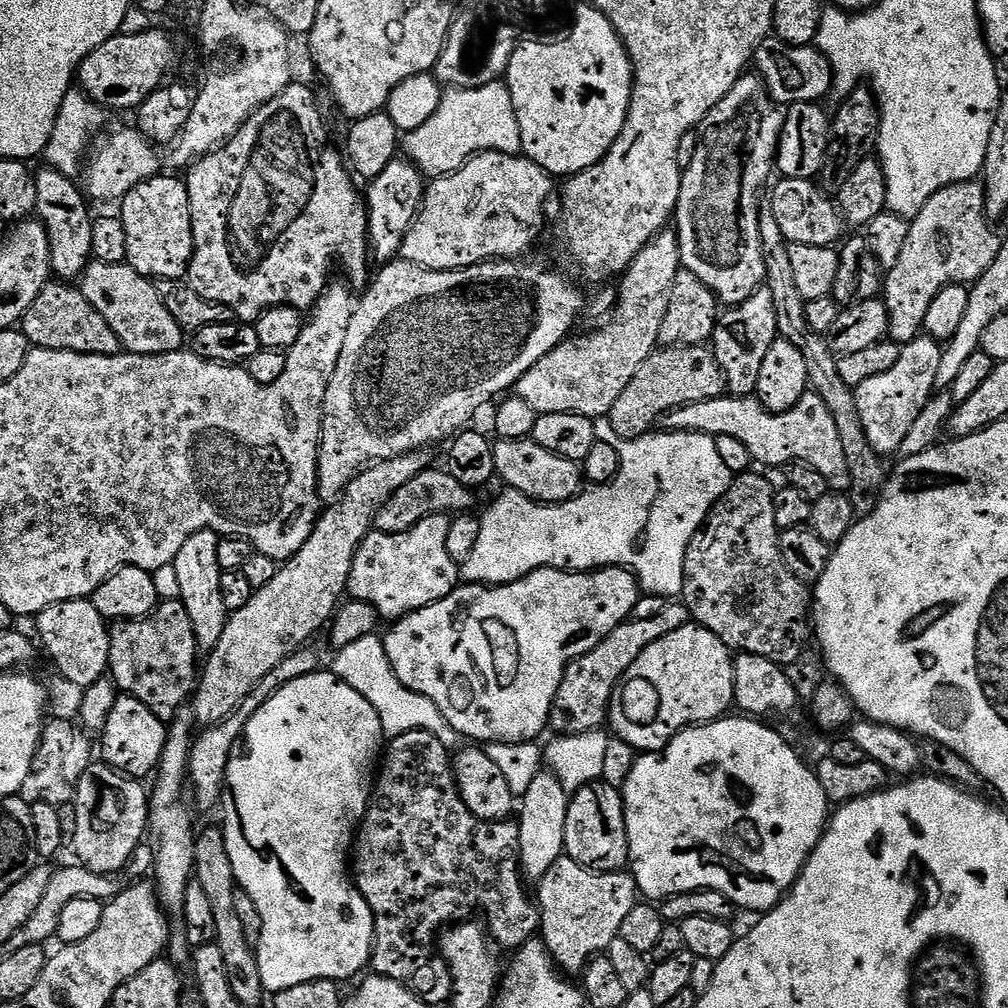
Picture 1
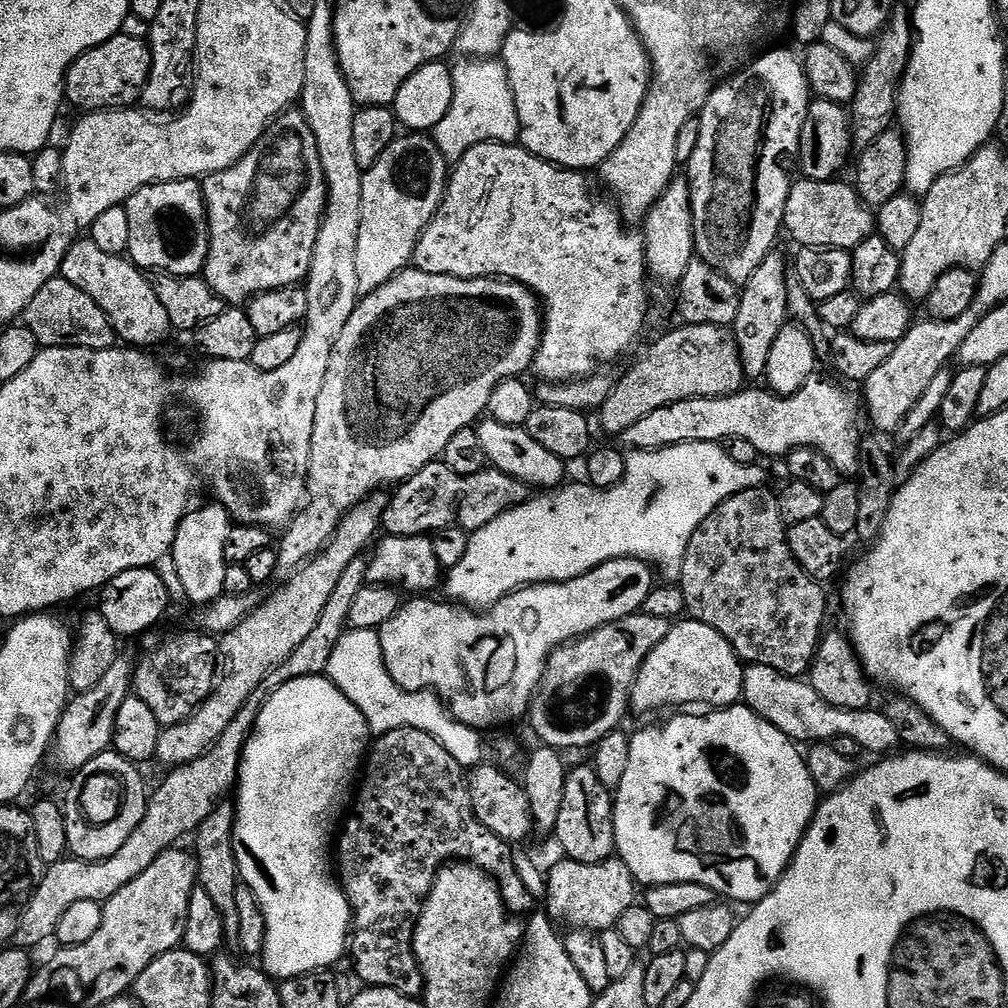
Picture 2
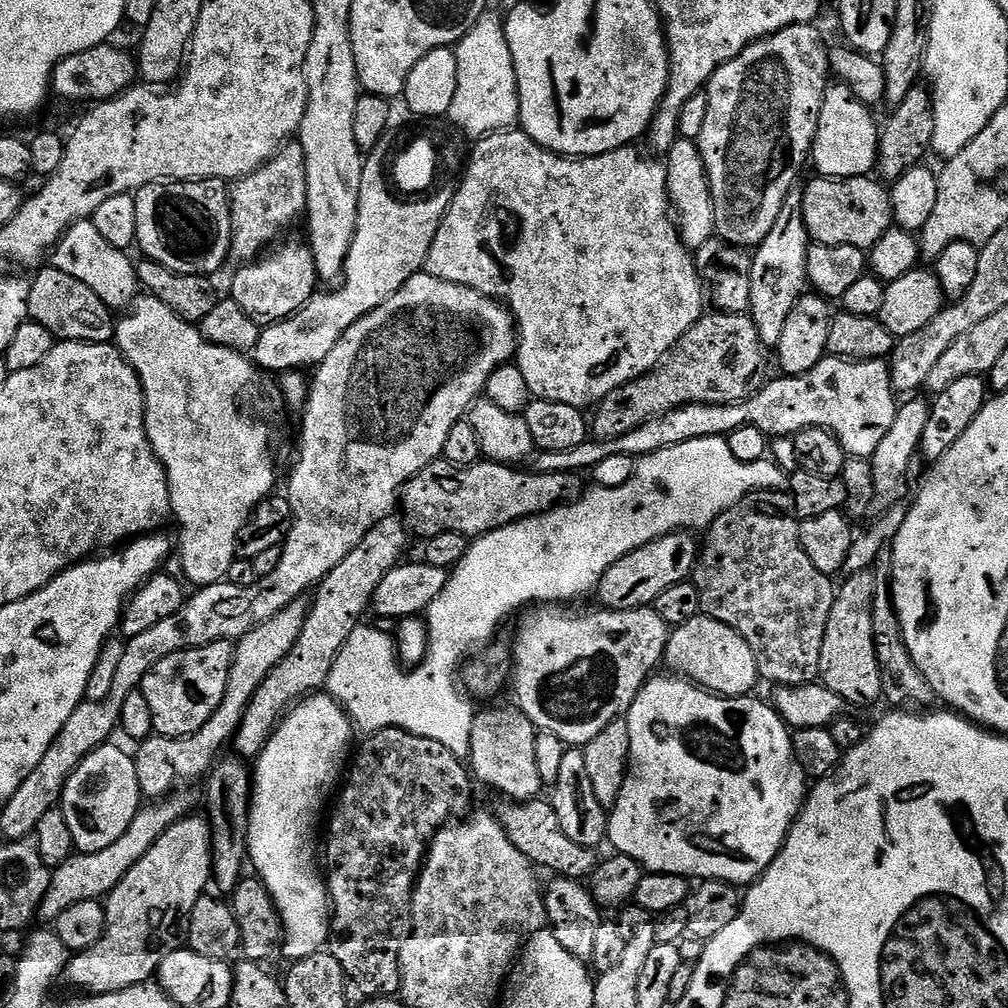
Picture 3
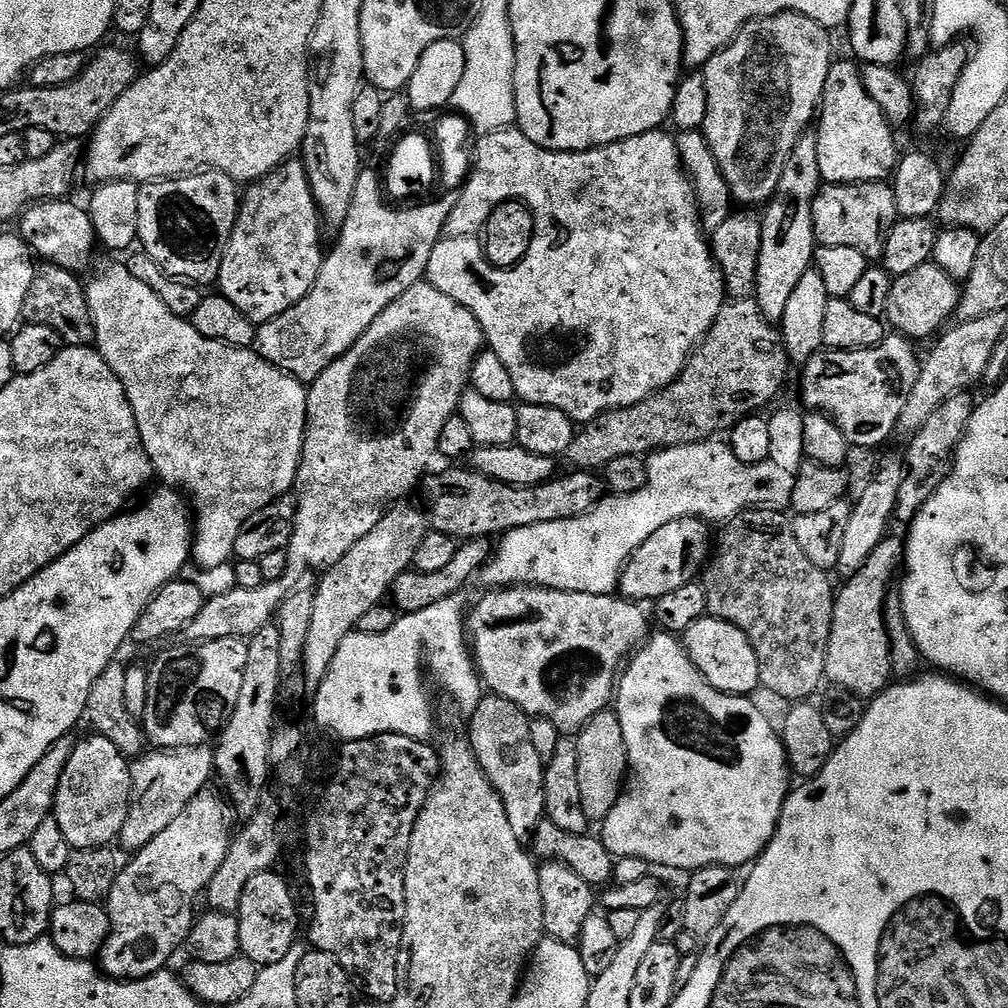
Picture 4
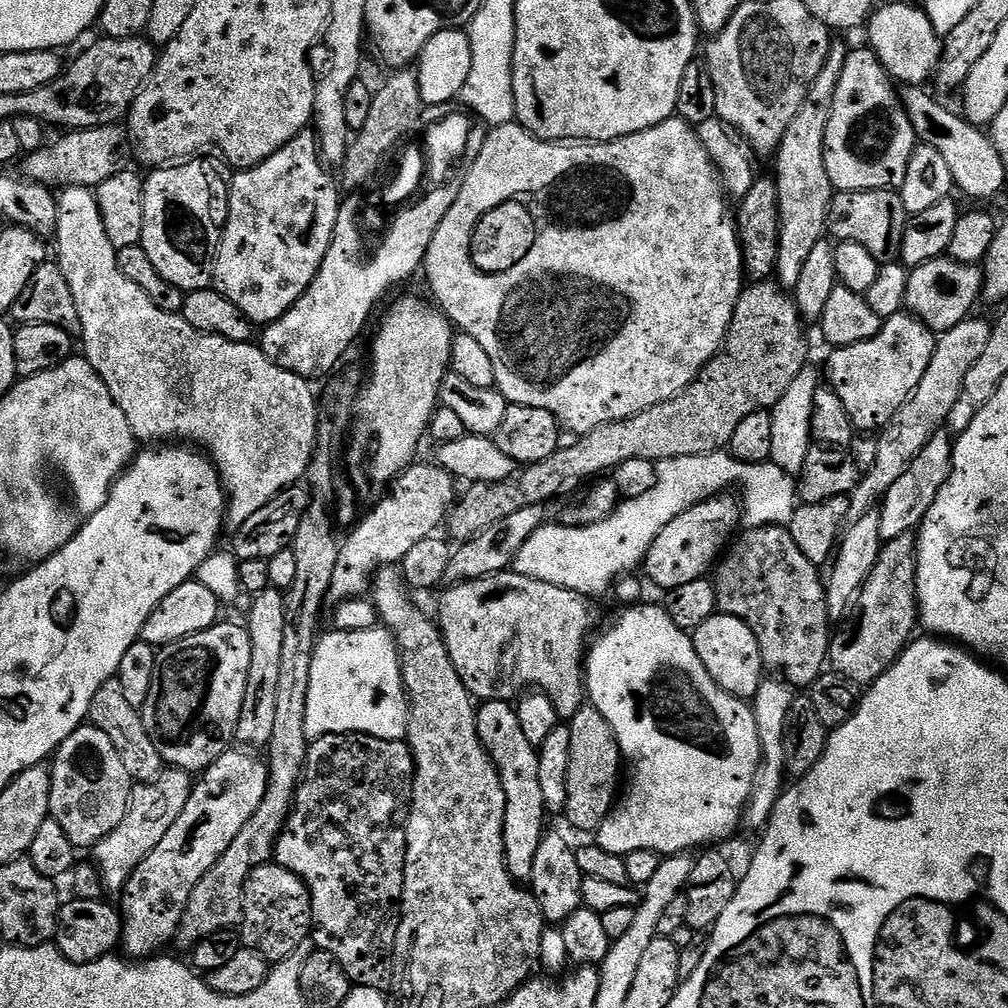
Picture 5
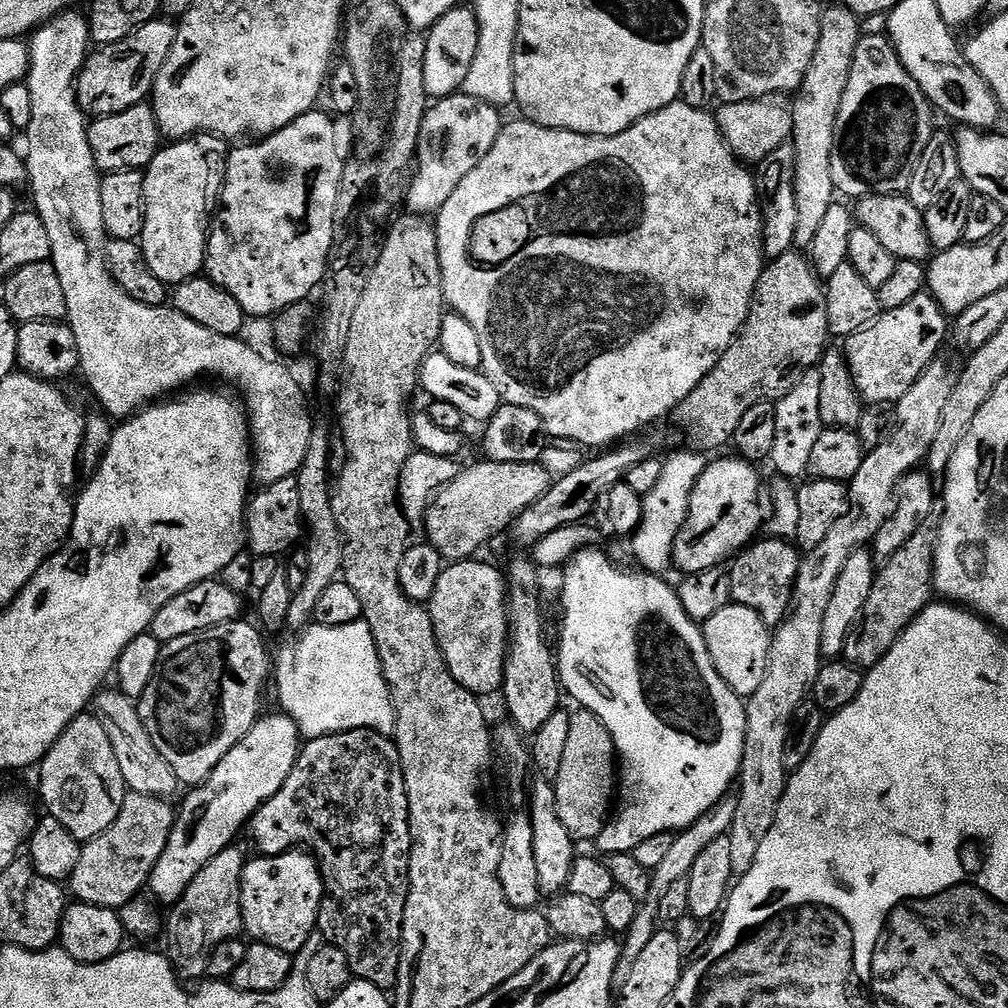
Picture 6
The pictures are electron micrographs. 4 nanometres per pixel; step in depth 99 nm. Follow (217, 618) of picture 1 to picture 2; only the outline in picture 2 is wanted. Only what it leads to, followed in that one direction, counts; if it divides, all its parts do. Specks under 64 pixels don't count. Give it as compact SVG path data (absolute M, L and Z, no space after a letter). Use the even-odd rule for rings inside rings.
M211 502L197 512L189 511L183 522L178 526L171 556L174 566L178 566L178 574L182 577L182 586L186 586L189 605L203 606L212 604L224 595L226 582L226 534L234 527L228 512L219 502Z

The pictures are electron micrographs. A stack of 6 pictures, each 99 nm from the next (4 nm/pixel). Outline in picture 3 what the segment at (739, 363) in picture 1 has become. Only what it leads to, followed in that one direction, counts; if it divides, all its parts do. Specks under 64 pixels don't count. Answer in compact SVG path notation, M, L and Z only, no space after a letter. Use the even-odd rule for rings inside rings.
M793 190L784 199L782 212L774 222L774 228L760 244L757 244L752 257L750 278L750 315L758 330L758 338L765 349L775 350L782 338L782 329L786 326L786 317L790 310L805 295L808 284L806 254L808 253L808 231L802 214L803 191Z

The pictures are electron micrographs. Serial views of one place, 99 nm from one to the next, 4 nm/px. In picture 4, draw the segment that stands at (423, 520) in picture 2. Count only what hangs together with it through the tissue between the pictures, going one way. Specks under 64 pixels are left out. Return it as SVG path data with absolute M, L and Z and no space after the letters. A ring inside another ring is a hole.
M448 466L445 472L436 472L425 475L422 480L422 488L424 484L424 500L428 503L426 507L426 515L428 517L428 523L433 529L447 536L456 537L457 541L463 542L466 540L478 540L481 538L493 538L492 536L499 537L501 534L506 532L512 532L515 528L521 528L522 526L534 526L535 524L541 524L542 522L554 522L555 520L565 520L566 518L578 518L582 514L589 512L594 506L598 506L598 502L604 499L606 495L606 489L604 487L603 479L595 471L592 470L572 470L569 471L569 476L563 476L563 474L557 475L551 480L547 480L544 484L538 486L530 486L529 488L515 488L514 486L506 486L505 484L499 484L494 482L490 478L486 478L481 472L474 472L464 466Z

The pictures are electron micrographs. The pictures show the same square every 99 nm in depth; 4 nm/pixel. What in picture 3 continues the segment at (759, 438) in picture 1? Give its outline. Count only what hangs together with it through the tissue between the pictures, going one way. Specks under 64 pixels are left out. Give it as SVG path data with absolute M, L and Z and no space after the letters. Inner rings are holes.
M825 355L823 360L801 376L781 375L780 380L769 379L759 392L753 394L748 400L740 404L687 404L681 408L675 408L659 416L656 420L646 422L638 426L638 430L630 430L630 434L622 434L622 438L613 440L598 440L589 438L582 446L574 446L574 450L550 450L549 452L537 451L531 457L530 464L538 472L575 472L583 473L598 466L598 462L605 458L611 458L614 454L626 454L627 456L649 456L663 448L678 446L682 442L690 442L707 436L727 437L728 433L738 430L749 424L758 430L762 430L769 438L793 437L796 433L807 428L824 428L842 446L849 457L857 460L871 458L874 450L882 442L882 438L890 431L890 425L898 411L898 396L892 387L892 369L887 359L883 360L843 360L841 356Z

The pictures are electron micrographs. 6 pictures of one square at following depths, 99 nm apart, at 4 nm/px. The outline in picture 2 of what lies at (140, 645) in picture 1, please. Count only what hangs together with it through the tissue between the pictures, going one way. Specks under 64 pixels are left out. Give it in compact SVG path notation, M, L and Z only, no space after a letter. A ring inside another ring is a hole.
M199 631L180 632L177 636L168 636L153 652L145 654L141 660L137 659L132 673L132 692L146 706L150 706L150 711L154 718L162 726L169 724L180 724L187 716L193 716L200 704L211 694L218 679L218 640L215 635L201 634Z

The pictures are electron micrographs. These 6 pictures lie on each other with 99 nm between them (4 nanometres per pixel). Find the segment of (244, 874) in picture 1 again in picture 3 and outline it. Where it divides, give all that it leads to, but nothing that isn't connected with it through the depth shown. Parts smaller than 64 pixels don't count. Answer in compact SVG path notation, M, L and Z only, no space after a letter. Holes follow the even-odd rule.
M309 694L303 697L303 699L281 719L280 725L276 727L276 732L270 738L268 745L261 750L254 764L252 813L248 819L248 860L250 861L251 867L252 864L256 867L255 875L266 886L266 890L272 895L272 900L276 903L276 908L280 912L280 920L284 923L282 949L284 948L285 954L289 956L289 961L292 962L304 960L307 956L313 956L315 952L321 951L330 940L330 897L328 895L328 885L325 877L322 875L321 865L320 868L316 865L316 827L320 824L320 815L324 812L324 803L327 802L328 795L330 795L332 791L332 795L337 791L338 785L345 775L346 765L349 763L350 753L353 751L352 732L354 733L354 725L352 721L348 719L348 713L340 707L339 702L332 699L331 695L328 694Z

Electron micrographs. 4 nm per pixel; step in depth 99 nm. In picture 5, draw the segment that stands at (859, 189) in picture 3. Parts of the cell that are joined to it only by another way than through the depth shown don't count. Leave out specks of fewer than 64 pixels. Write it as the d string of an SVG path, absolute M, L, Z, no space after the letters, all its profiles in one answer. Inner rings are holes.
M879 188L865 192L836 192L828 207L826 232L833 241L858 242L858 246L870 250L876 260L888 262L899 257L908 217L899 191Z

